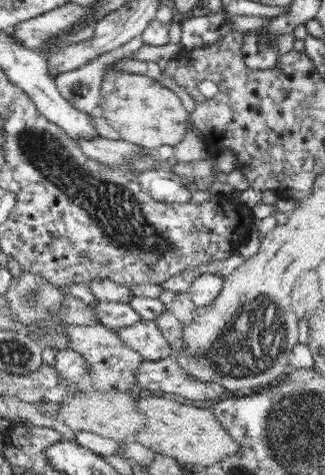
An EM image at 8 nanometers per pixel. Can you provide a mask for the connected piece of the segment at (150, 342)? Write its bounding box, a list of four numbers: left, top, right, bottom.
[116,320,173,361]

